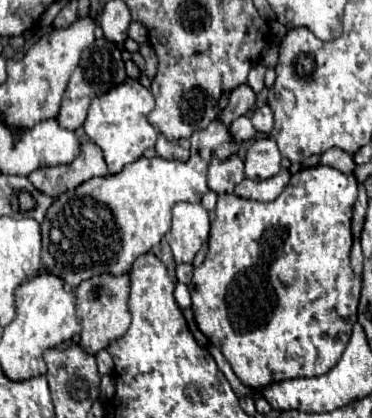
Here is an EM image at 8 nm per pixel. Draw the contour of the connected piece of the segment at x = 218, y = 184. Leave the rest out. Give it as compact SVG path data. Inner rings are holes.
M234 153L226 159L218 159L212 155L210 167L208 167L208 187L214 193L230 193L236 183L244 179L244 163Z

